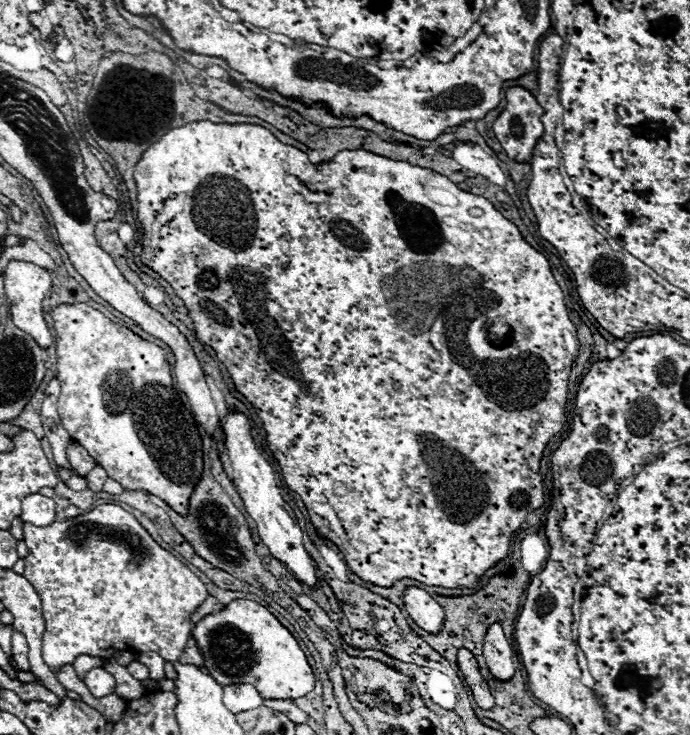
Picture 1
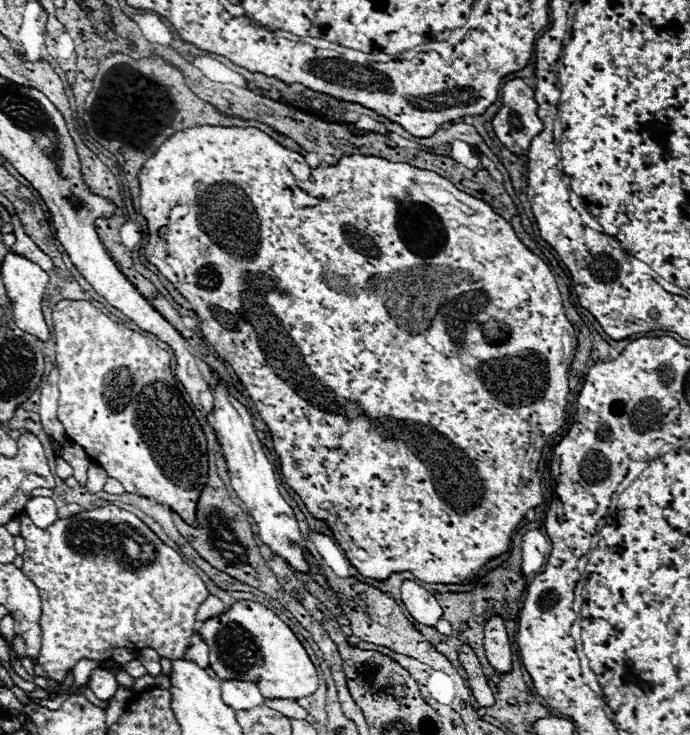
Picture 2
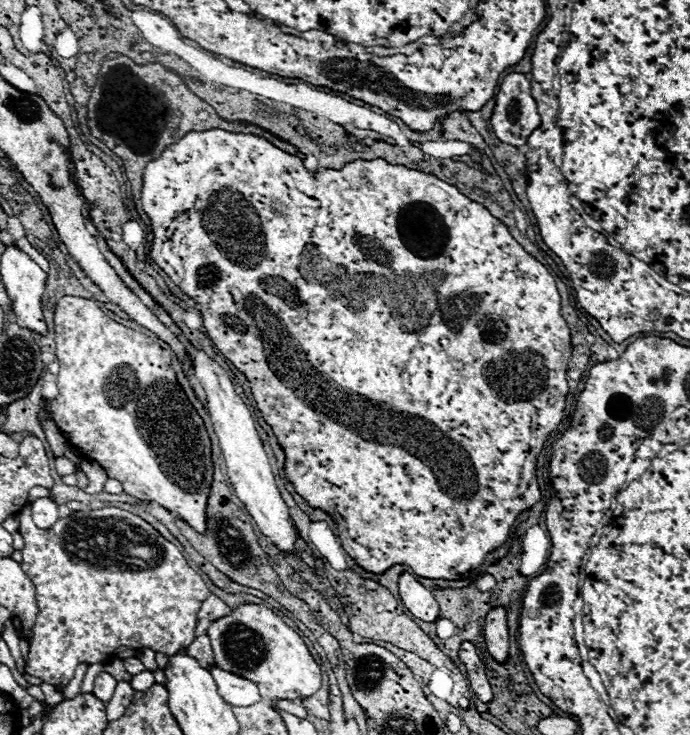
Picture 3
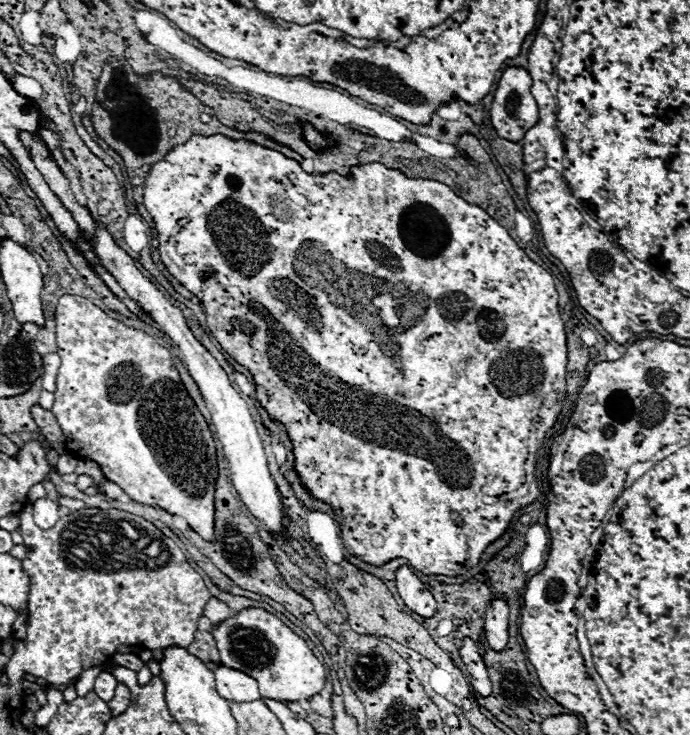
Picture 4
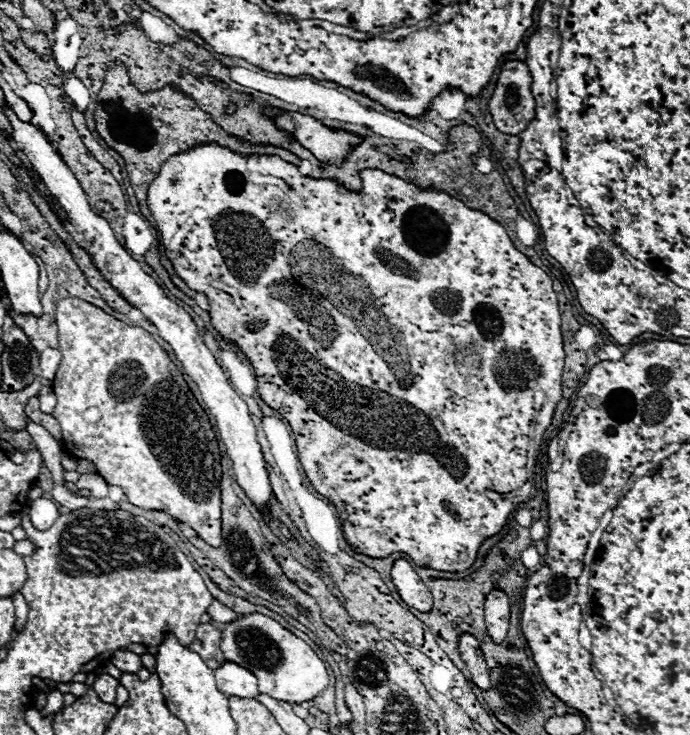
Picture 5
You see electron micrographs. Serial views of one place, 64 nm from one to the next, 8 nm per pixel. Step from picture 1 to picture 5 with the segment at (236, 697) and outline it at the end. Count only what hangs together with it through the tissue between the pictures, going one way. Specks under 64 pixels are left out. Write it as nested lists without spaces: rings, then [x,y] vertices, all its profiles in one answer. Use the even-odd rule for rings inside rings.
[[[224,662],[216,668],[216,684],[226,696],[254,698],[258,692],[258,680],[250,670],[240,668],[236,662]]]

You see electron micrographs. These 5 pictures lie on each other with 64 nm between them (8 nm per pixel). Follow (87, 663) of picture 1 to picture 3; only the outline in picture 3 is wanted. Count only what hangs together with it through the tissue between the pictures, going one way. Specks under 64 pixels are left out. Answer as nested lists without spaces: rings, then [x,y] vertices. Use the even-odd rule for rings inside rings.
[[[80,664],[80,666],[76,668],[74,678],[64,686],[65,699],[72,699],[72,696],[78,696],[78,694],[80,694],[80,684],[82,684],[82,678],[84,678],[86,668],[88,668],[88,664]]]

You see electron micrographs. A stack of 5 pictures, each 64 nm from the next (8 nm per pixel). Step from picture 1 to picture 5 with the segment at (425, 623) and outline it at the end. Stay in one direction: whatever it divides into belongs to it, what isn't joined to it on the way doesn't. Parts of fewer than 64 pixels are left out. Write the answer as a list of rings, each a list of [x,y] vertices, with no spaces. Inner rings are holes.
[[[398,558],[392,566],[390,576],[392,576],[392,582],[394,582],[400,598],[408,606],[412,606],[420,612],[428,612],[432,608],[432,594],[426,588],[426,584],[422,582],[422,578],[414,572],[414,568],[408,560]]]

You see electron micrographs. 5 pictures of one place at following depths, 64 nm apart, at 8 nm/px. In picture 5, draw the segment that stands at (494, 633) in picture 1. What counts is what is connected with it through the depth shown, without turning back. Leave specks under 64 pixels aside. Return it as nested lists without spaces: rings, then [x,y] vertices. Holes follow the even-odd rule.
[[[492,590],[486,596],[484,602],[484,614],[486,614],[486,628],[492,640],[502,642],[508,632],[508,618],[510,618],[510,600],[508,594],[502,590]]]

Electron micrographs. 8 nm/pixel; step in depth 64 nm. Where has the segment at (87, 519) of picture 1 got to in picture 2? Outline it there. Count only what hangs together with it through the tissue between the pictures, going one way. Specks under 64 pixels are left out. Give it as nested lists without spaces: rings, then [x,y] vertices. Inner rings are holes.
[[[110,504],[56,520],[52,528],[44,530],[36,528],[26,512],[18,518],[20,536],[26,540],[22,572],[36,584],[42,602],[42,644],[34,664],[36,676],[62,684],[78,660],[109,660],[114,649],[121,647],[133,651],[152,648],[164,658],[182,658],[194,634],[196,610],[208,598],[208,590],[184,558],[166,546],[138,516]]]

